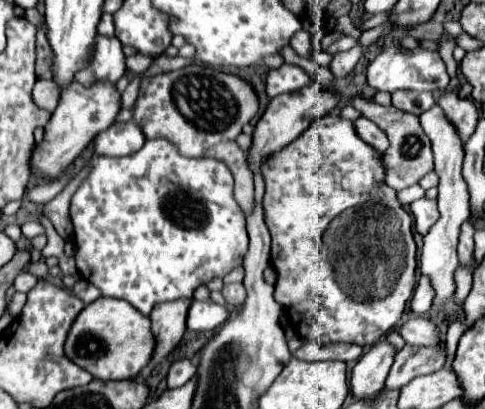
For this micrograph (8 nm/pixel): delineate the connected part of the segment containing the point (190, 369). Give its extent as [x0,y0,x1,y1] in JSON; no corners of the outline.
[168,359,196,389]

